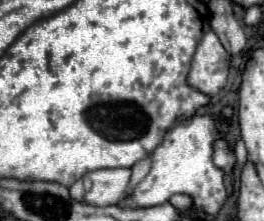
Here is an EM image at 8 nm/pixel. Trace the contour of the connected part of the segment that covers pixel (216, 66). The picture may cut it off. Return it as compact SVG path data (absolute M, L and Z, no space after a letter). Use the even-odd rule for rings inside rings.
M209 30L197 44L191 60L191 70L187 74L187 84L207 96L217 94L225 86L225 78L229 74L229 60L231 56L221 46L217 34Z

